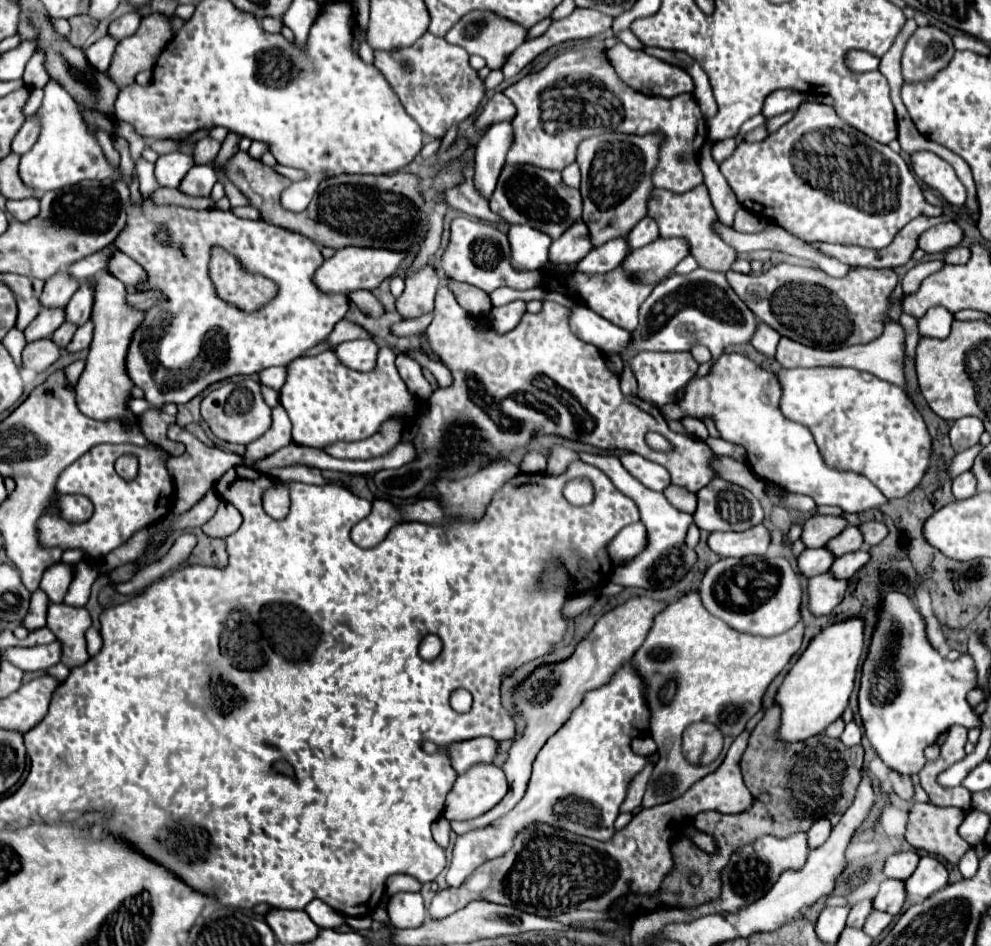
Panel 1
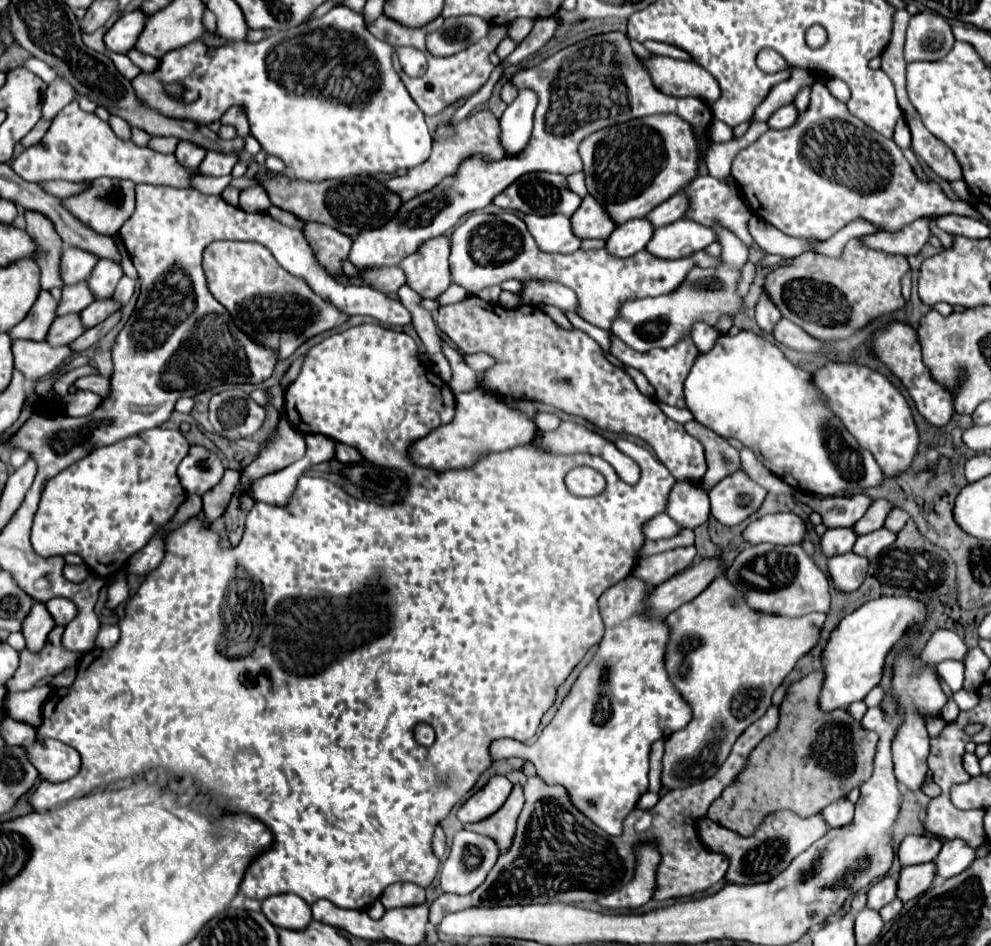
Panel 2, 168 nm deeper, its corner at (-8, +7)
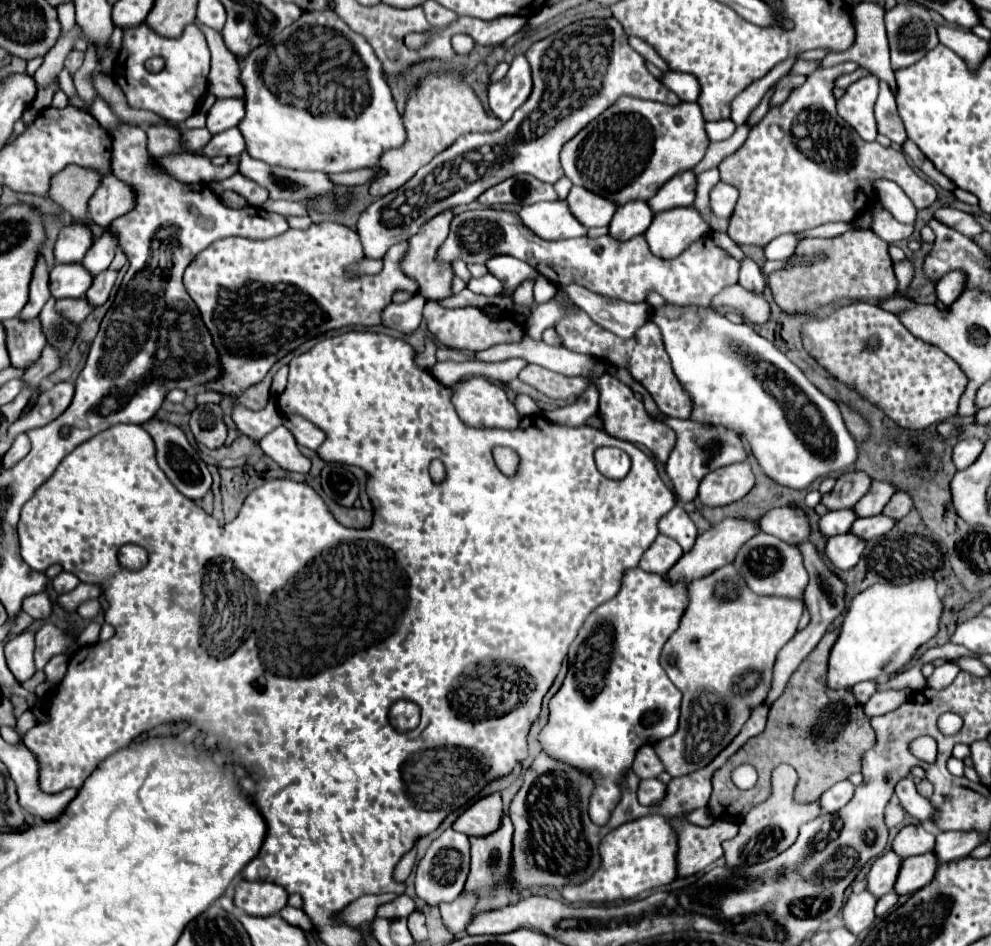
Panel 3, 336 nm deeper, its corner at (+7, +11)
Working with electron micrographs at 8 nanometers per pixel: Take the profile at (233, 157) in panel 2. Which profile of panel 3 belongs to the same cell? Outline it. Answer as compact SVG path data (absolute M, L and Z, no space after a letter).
M230 128L226 132L220 132L212 136L212 140L202 148L202 156L216 158L216 156L238 156L244 150L244 138L238 128Z

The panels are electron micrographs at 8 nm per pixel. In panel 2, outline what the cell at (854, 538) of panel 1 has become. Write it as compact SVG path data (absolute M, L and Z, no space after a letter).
M875 500L871 504L871 508L865 512L865 516L855 524L855 532L861 536L861 534L867 534L867 532L881 528L891 510L893 510L893 504L889 500Z

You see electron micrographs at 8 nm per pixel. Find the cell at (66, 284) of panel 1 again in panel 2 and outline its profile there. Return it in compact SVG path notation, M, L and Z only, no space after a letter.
M65 248L63 250L63 260L61 260L61 272L63 272L63 282L73 284L79 280L85 280L91 270L97 264L97 256L91 252L85 252L81 248Z

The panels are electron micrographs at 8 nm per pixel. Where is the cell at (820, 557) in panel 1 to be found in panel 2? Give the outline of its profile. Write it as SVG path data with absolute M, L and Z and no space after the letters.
M829 528L821 538L821 548L825 556L837 556L843 552L849 552L857 540L857 534L853 528Z

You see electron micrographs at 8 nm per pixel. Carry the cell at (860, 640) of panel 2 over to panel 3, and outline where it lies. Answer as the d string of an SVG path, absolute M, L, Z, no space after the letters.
M914 580L904 586L874 584L872 588L856 594L850 602L850 610L844 616L840 636L834 642L828 658L828 688L844 690L864 680L886 680L892 672L902 672L906 662L914 656L916 648L928 642L938 632L938 620L942 612L942 600L936 592L936 580Z

